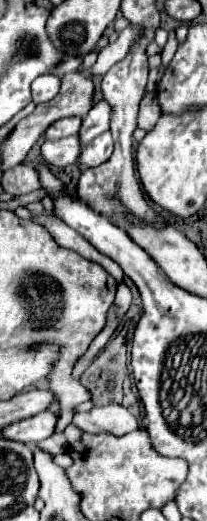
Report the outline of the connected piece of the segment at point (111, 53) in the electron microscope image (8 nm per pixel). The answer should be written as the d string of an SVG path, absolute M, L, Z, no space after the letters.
M127 27L123 29L117 39L113 43L107 43L101 51L99 51L99 59L95 61L95 65L91 65L89 69L83 69L89 77L95 77L95 75L105 75L117 61L121 61L127 53L129 53L129 47L133 43L133 39L137 39L141 31L137 31L137 27Z

